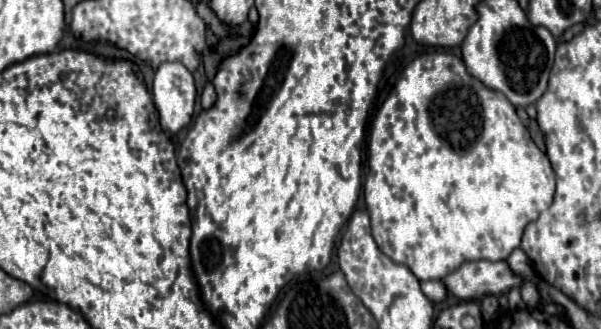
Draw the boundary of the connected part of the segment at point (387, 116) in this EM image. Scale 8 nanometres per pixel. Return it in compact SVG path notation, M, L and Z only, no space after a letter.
M425 53L413 59L403 75L399 77L397 85L393 87L391 95L385 99L381 109L375 115L375 121L371 125L369 133L369 173L365 177L365 205L367 213L371 217L371 233L375 241L379 243L379 249L391 257L395 263L407 265L409 271L419 279L443 279L451 271L455 271L465 261L503 261L509 257L513 249L519 247L523 229L529 221L535 221L539 215L539 205L543 205L541 199L551 201L551 195L555 193L555 173L551 169L551 163L547 155L533 143L529 131L521 123L519 115L515 113L515 107L503 97L503 93L495 93L493 89L487 89L479 79L471 77L467 73L467 67L463 61L451 53Z

